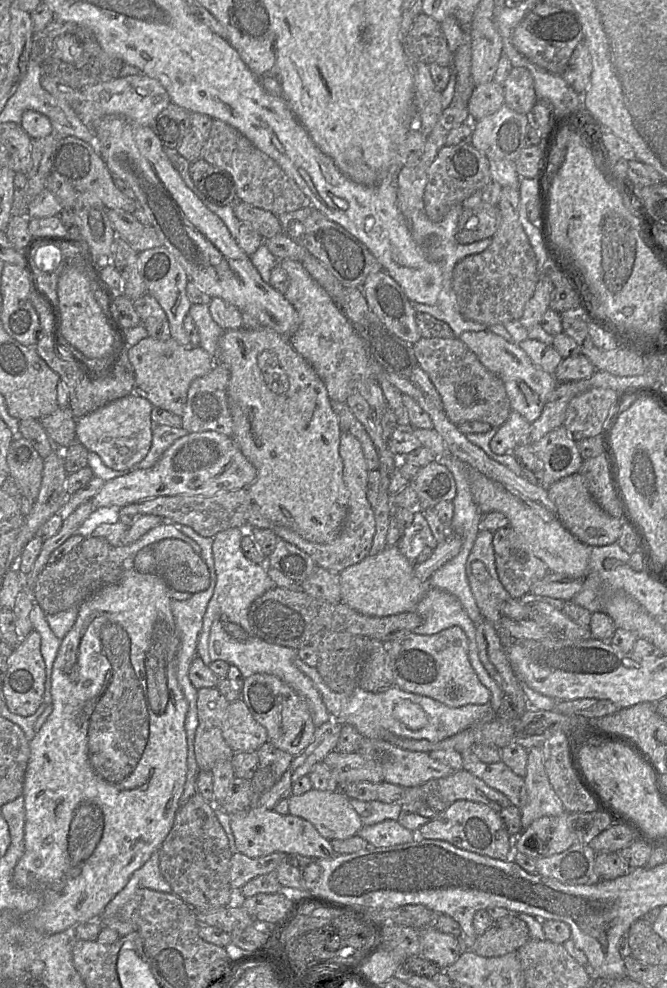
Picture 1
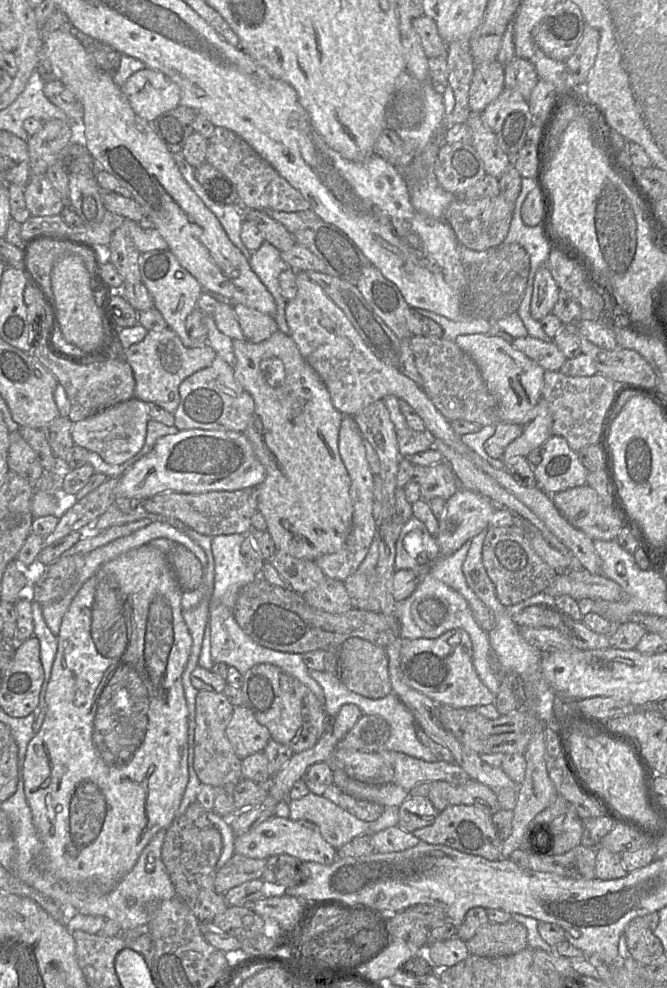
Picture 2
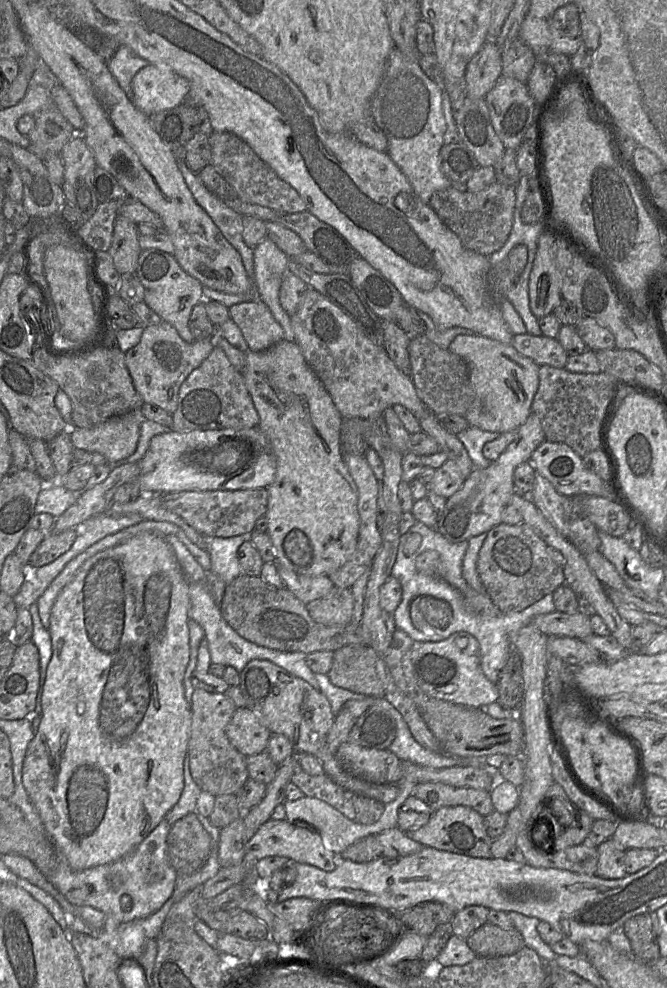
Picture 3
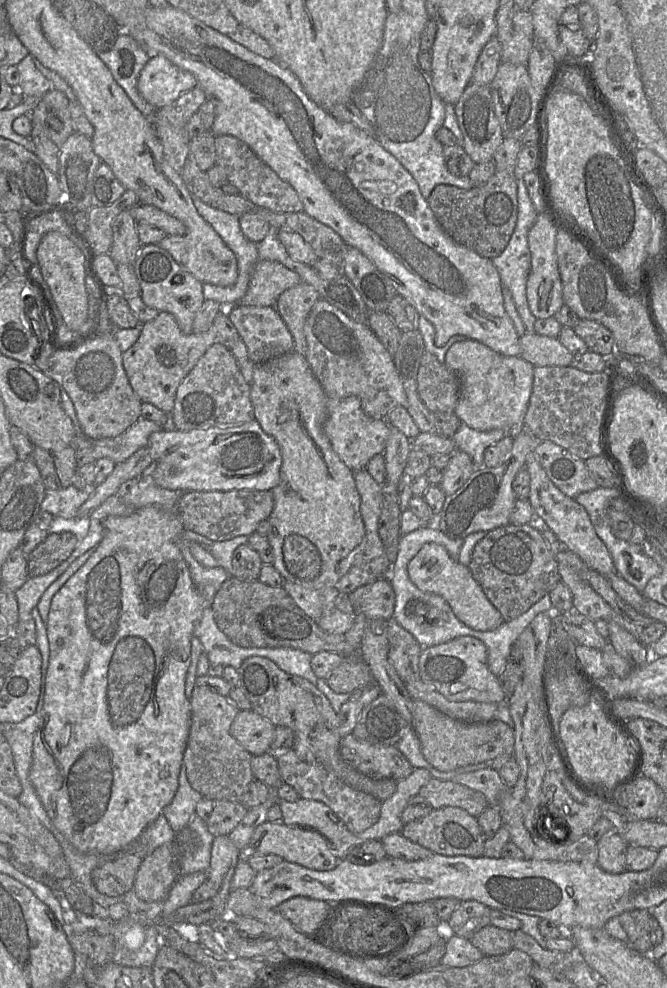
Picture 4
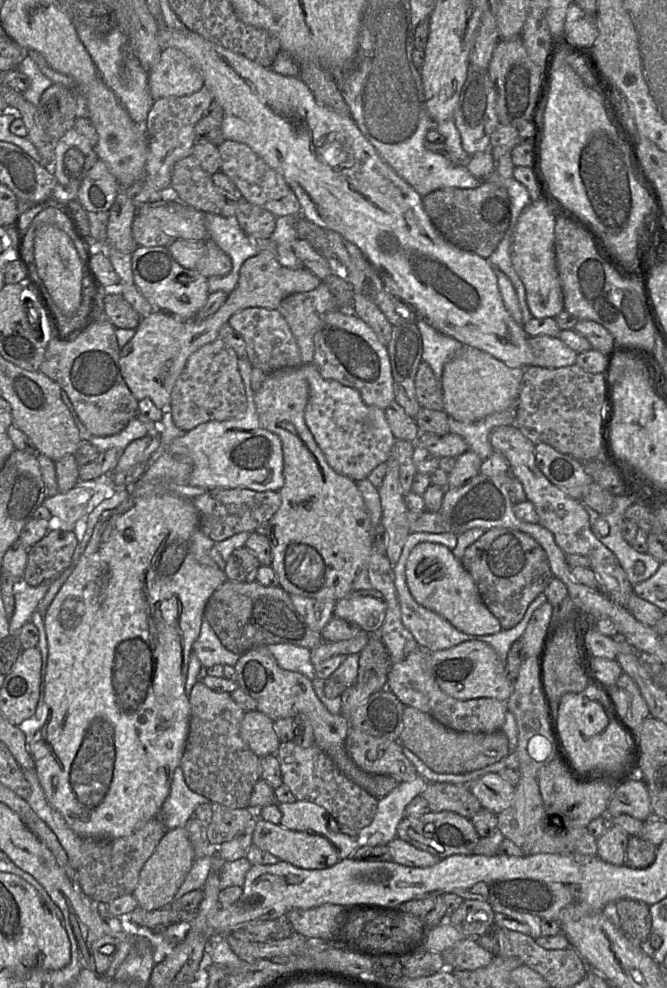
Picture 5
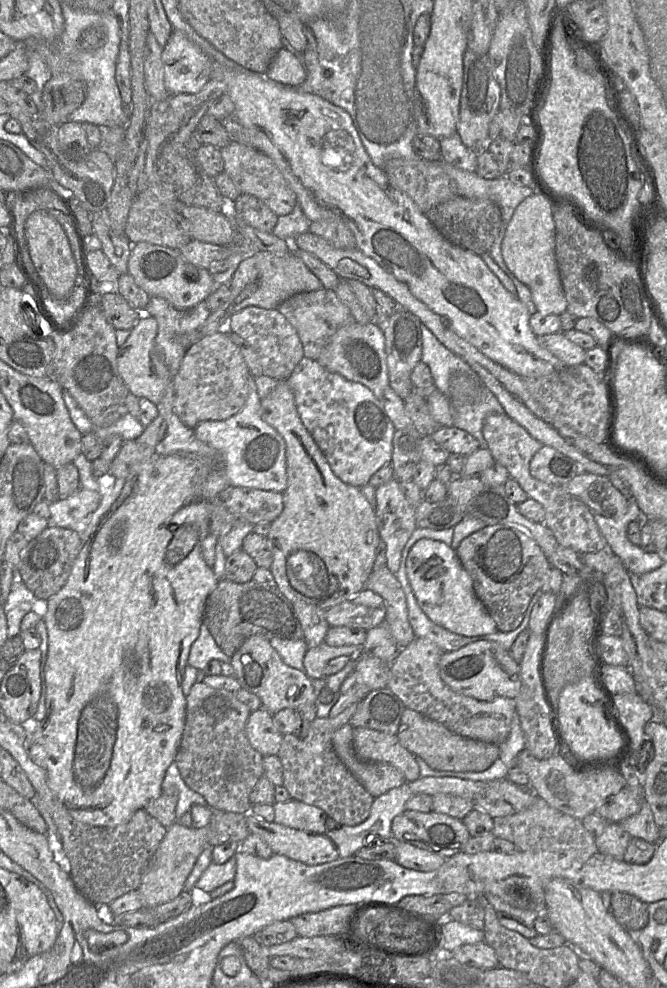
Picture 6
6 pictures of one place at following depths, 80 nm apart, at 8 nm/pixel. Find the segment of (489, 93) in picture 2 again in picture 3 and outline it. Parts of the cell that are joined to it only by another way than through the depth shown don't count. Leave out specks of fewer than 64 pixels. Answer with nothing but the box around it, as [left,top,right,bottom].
[466,40,502,98]

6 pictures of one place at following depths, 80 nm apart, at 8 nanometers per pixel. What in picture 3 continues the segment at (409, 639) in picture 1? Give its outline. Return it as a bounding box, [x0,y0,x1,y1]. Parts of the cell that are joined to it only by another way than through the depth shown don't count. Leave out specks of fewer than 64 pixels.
[411,632,497,708]

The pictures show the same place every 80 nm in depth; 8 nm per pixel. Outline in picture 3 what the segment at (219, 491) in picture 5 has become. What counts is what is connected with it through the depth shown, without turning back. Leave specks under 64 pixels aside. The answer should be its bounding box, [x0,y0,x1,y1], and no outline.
[158,488,268,545]

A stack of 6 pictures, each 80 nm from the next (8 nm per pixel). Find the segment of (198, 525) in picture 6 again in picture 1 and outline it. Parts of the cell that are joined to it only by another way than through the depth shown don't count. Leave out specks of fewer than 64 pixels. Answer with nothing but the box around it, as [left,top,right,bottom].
[14,558,188,934]

